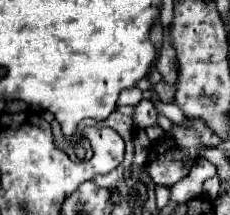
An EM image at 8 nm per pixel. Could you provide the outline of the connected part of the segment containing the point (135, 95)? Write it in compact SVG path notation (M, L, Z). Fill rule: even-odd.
M131 87L131 89L121 91L121 95L119 95L119 105L137 105L141 99L143 99L141 89Z

